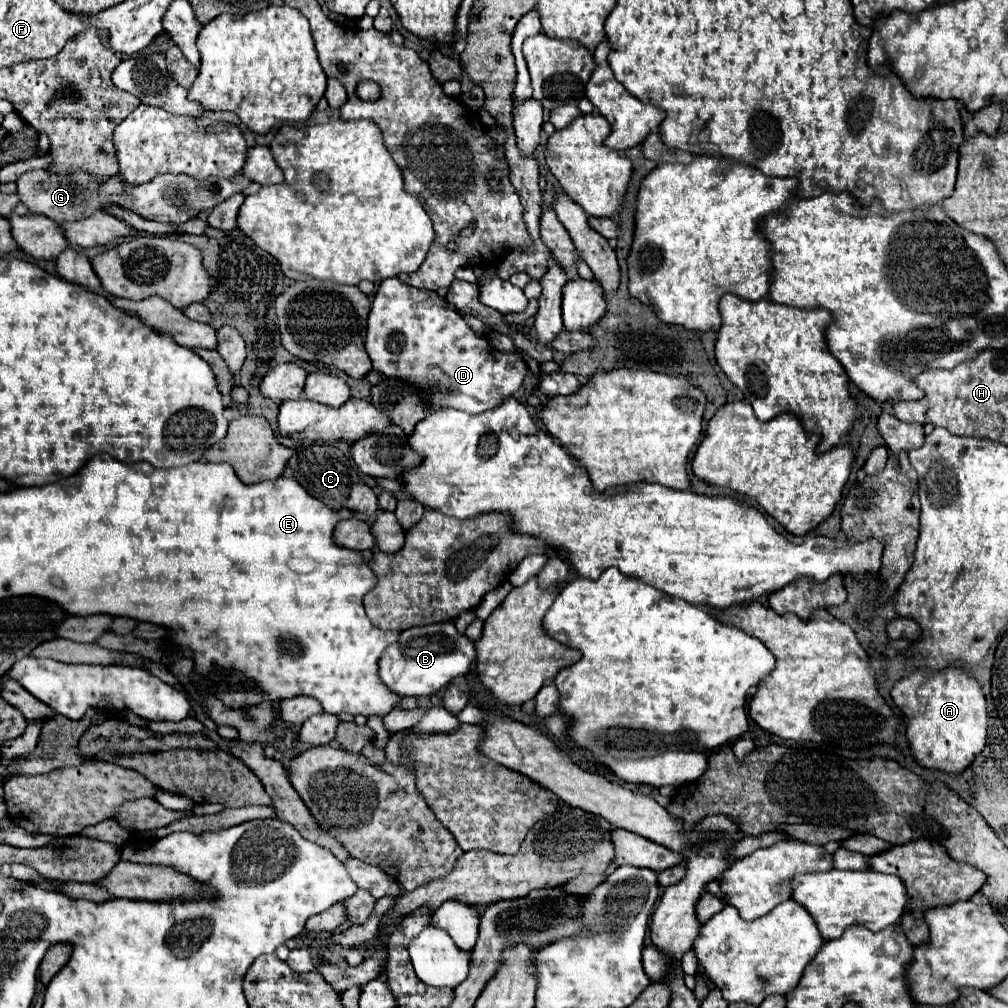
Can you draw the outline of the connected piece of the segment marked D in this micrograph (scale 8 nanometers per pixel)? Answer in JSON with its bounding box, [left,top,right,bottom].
[366,277,528,413]

